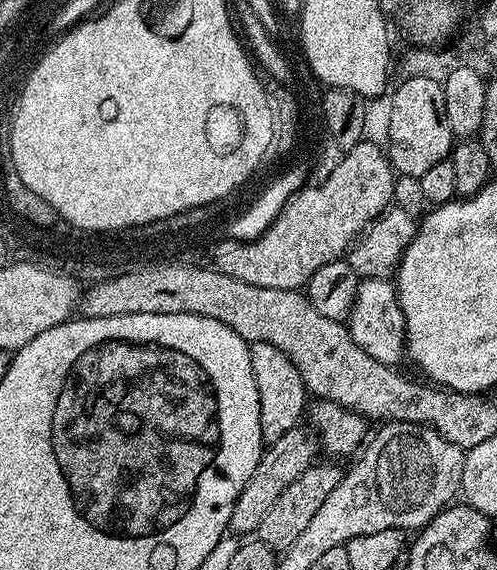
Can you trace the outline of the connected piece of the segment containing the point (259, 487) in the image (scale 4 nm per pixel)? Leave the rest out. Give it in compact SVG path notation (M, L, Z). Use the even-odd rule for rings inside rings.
M305 427L287 431L287 435L268 442L264 446L257 470L251 475L251 479L247 479L245 489L235 503L235 511L229 520L229 529L237 535L256 534L267 511L275 507L275 499L279 499L279 495L283 495L283 491L287 491L287 487L291 487L291 483L295 483L295 479L299 479L299 475L303 475L303 471L307 471L309 466L314 464L316 457L313 456L316 453L319 453L319 442L316 436Z

